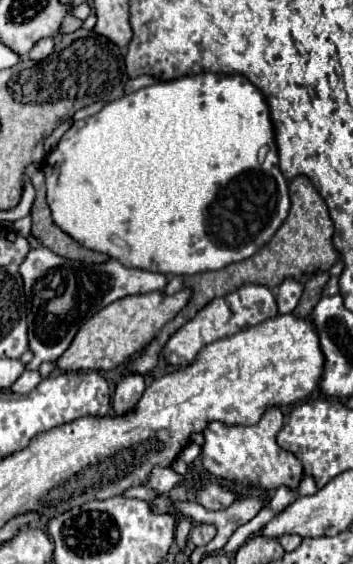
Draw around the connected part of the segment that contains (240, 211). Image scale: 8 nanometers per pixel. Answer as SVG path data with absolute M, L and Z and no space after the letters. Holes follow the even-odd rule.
M207 72L207 74L183 76L177 80L145 86L133 94L125 94L123 98L117 98L105 104L101 112L97 112L95 116L73 122L71 128L59 140L57 148L51 150L51 154L45 158L43 172L47 178L47 202L51 206L55 224L63 232L67 232L71 238L75 238L81 246L87 246L89 250L109 254L111 258L123 262L123 266L161 272L161 274L199 274L207 270L221 270L227 264L251 258L259 248L263 248L271 240L271 236L285 222L291 208L291 202L287 196L287 180L279 170L275 134L273 134L265 98L263 94L259 94L257 86L253 86L251 82L247 82L247 78L239 74ZM263 144L271 144L271 150L267 152L261 164L259 150Z

